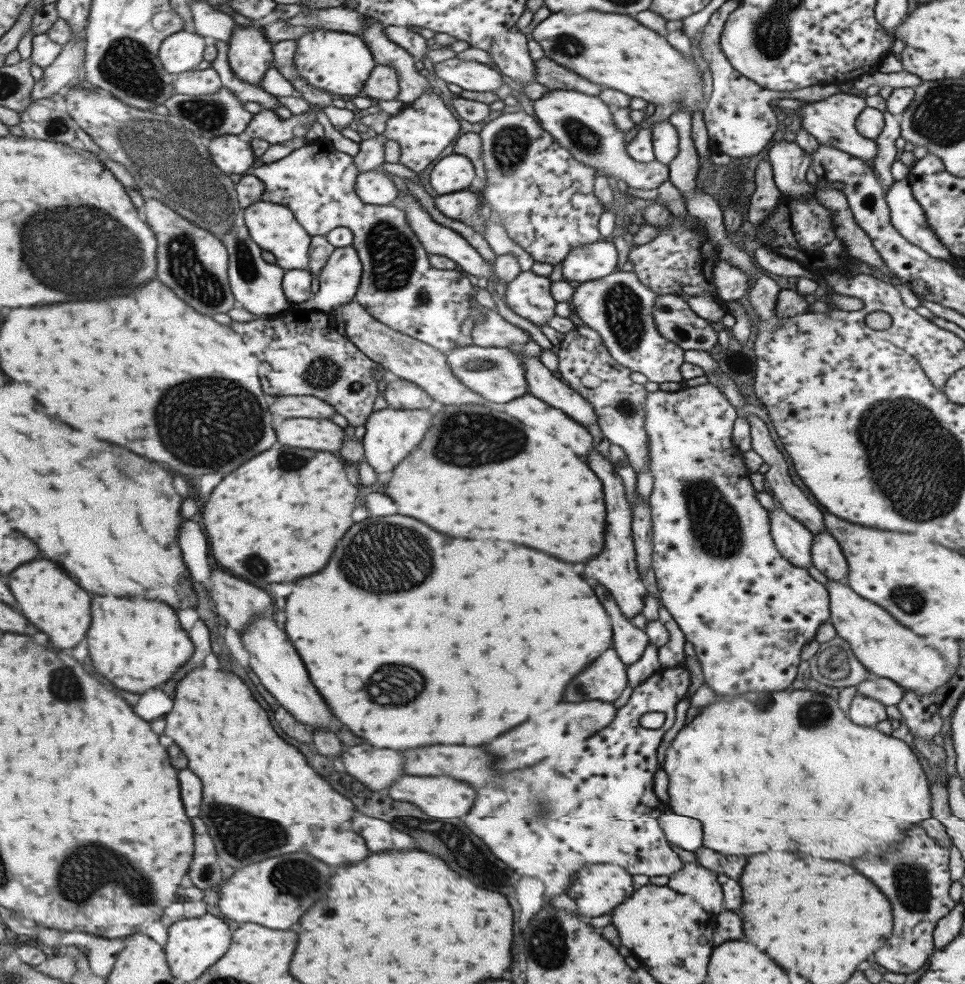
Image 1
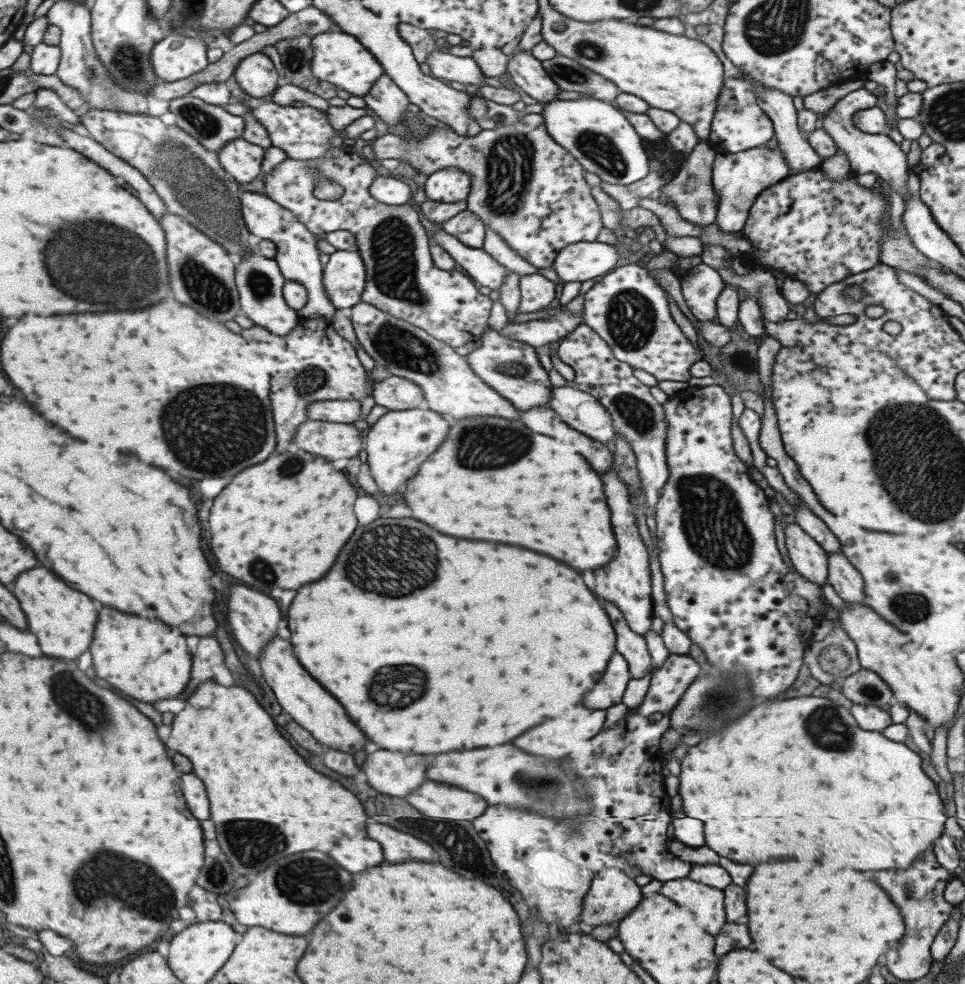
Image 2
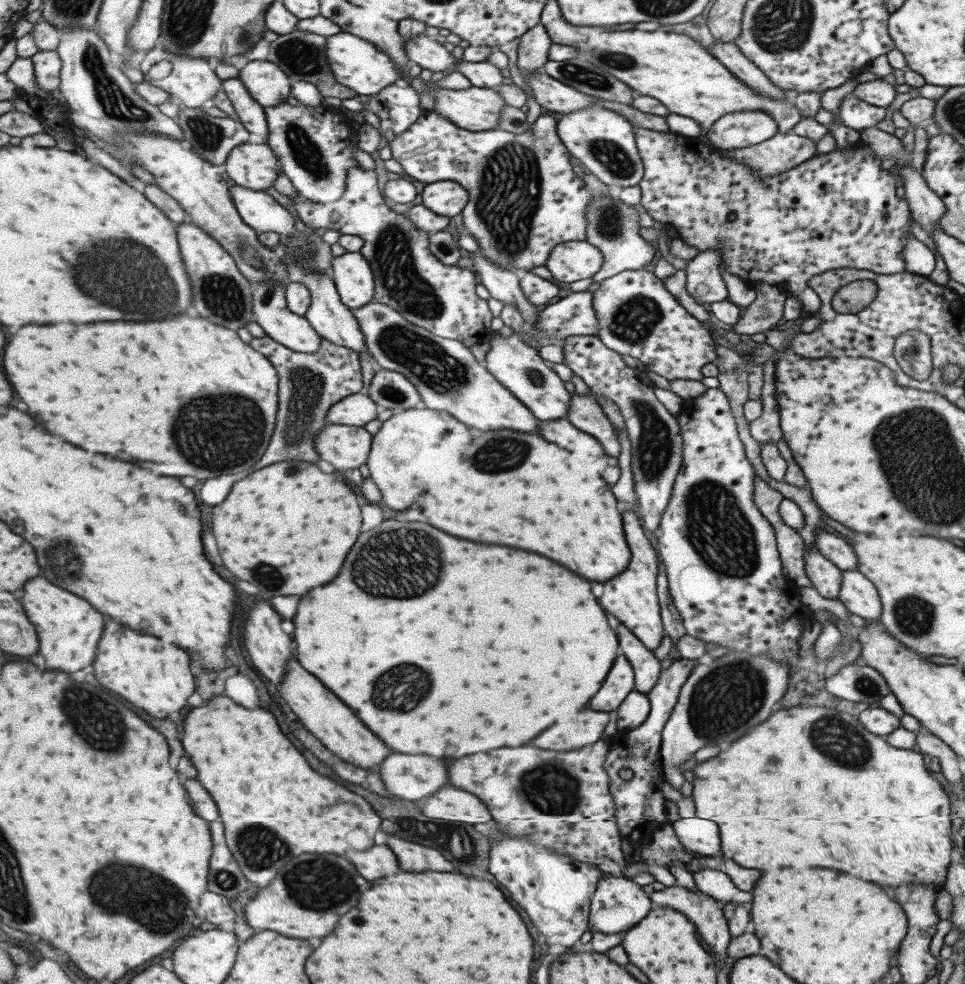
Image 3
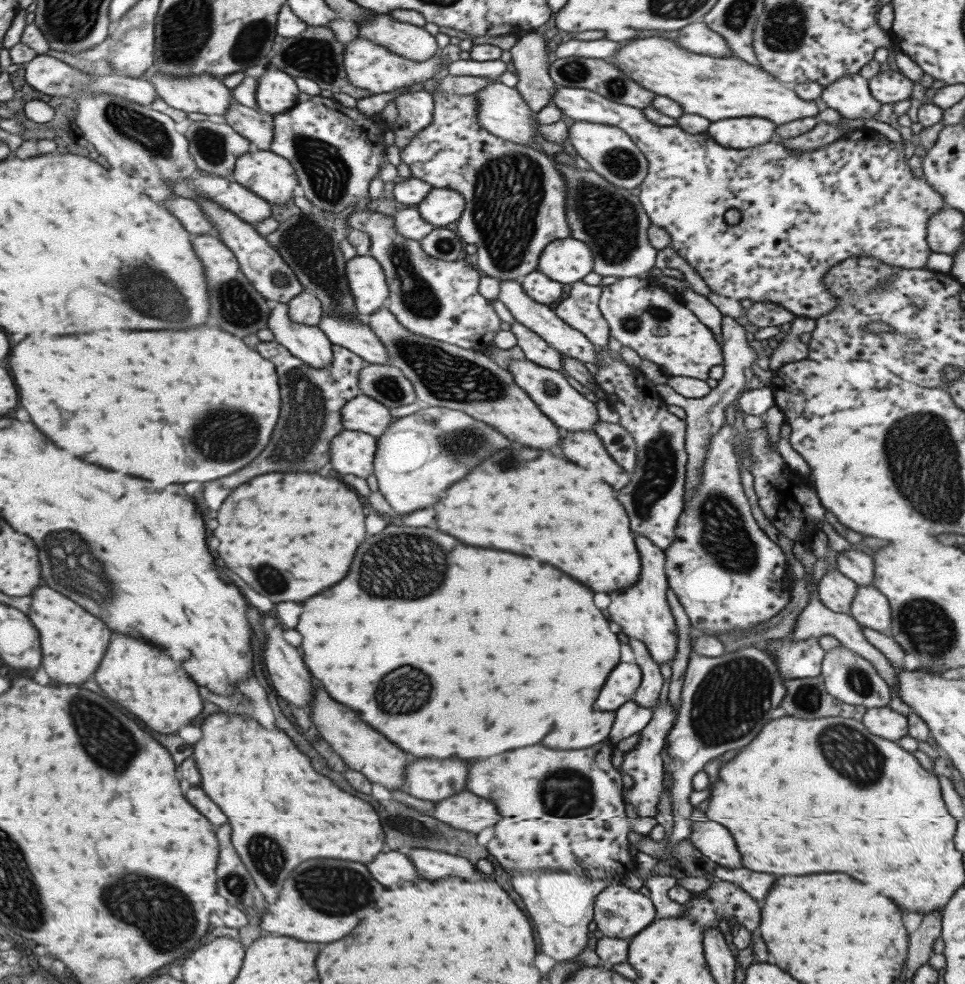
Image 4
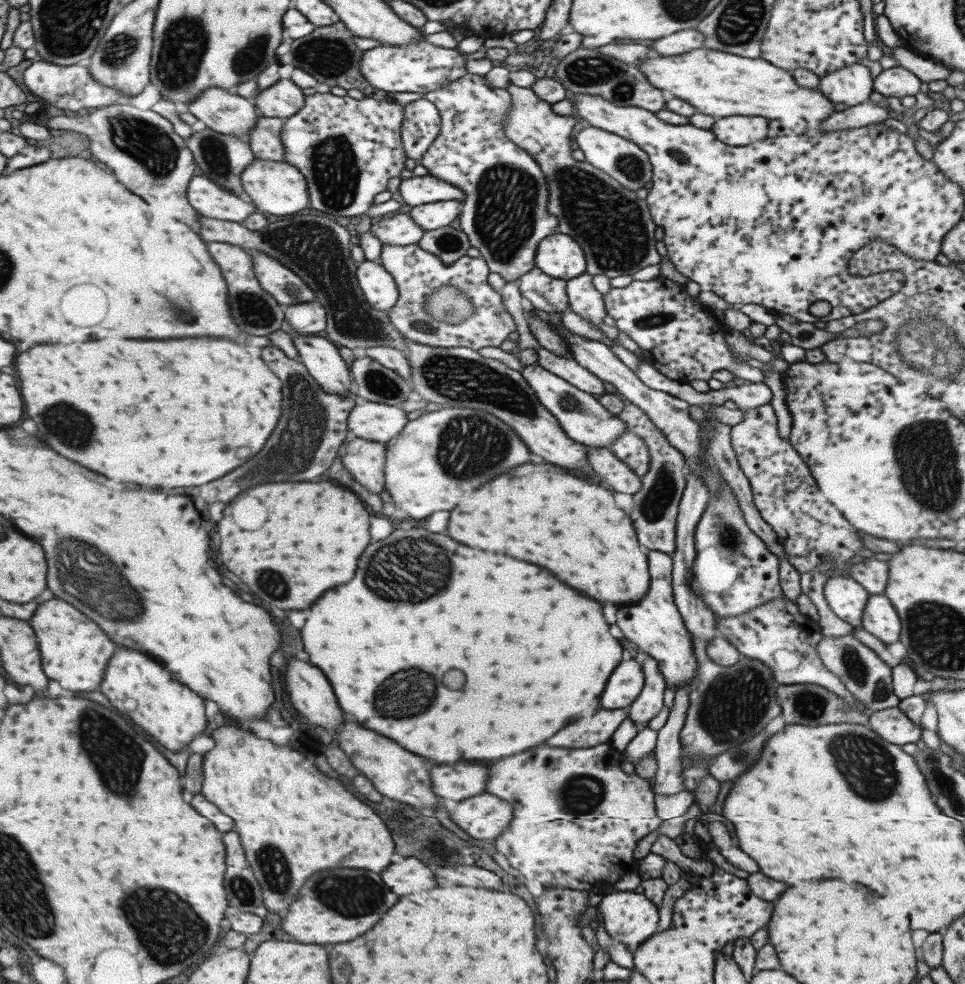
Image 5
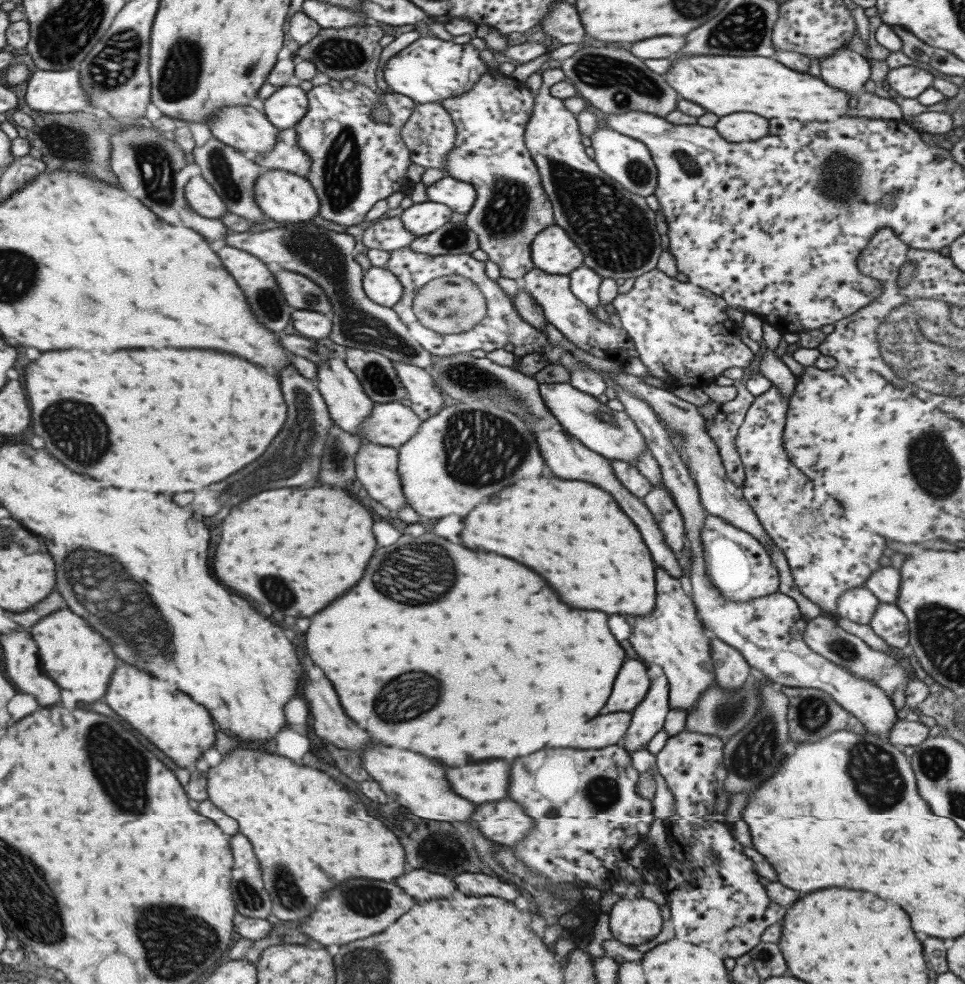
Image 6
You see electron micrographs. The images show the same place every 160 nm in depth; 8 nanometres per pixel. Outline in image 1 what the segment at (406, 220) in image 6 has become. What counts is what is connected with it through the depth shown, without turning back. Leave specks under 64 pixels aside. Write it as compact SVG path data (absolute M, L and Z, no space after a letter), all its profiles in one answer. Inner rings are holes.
M451 153L441 158L431 168L429 186L438 195L444 195L467 189L473 180L474 168L466 156Z

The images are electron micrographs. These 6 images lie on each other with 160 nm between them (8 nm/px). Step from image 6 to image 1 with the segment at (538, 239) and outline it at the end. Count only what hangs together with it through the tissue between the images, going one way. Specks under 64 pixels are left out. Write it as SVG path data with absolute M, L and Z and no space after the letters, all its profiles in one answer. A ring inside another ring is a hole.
M612 241L581 244L560 262L563 280L571 284L598 280L616 271L617 253Z

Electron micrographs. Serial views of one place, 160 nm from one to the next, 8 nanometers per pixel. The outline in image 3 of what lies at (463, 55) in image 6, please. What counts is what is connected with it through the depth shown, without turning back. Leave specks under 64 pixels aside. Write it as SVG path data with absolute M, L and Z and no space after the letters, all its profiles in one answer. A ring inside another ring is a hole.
M338 32L325 39L325 52L329 69L337 83L350 88L354 94L371 96L384 86L400 78L401 71L393 67L389 57L374 44L346 32Z

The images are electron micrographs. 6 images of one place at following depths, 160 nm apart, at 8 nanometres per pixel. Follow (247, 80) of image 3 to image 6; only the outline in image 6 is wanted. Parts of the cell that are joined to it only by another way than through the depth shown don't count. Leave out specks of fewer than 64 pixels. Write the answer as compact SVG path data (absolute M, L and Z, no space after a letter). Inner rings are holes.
M298 86L276 87L264 100L264 113L279 130L295 127L308 111L307 92Z

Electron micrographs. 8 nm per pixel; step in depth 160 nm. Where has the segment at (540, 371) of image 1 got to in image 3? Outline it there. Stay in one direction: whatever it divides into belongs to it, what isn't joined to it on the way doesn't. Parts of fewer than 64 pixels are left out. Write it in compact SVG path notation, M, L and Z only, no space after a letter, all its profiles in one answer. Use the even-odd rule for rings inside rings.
M573 391L570 399L566 410L569 424L597 440L606 455L617 458L619 442L616 430L608 421L601 406L595 402L595 397L591 394L579 395Z

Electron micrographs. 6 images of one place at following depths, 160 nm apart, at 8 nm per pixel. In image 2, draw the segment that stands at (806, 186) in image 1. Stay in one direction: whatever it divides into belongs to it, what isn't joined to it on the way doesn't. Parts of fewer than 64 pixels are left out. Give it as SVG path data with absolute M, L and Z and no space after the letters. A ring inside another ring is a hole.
M739 72L739 79L745 79L755 91L757 104L761 107L761 110L770 118L772 122L772 127L774 130L774 139L776 140L777 146L783 155L786 166L788 166L788 171L786 176L791 176L792 174L799 174L804 170L809 170L819 166L821 163L820 158L818 158L817 153L809 146L805 137L800 135L796 125L796 110L793 108L793 103L791 101L791 96L785 94L781 90L775 90L774 88L769 88L756 80L753 80L748 76L748 74L742 74Z

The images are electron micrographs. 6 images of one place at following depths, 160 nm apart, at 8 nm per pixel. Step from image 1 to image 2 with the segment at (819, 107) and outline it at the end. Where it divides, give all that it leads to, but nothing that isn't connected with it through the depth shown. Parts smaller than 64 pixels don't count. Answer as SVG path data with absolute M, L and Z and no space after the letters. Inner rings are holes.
M864 88L853 90L842 96L829 108L824 115L819 115L820 126L832 139L834 145L840 148L847 157L849 168L852 172L858 174L867 174L873 172L877 177L882 178L890 185L891 189L902 196L906 193L906 178L910 174L909 167L905 162L905 155L899 144L887 138L885 133L867 134L861 132L853 123L852 116L854 112L861 109L871 108L877 102L876 96Z

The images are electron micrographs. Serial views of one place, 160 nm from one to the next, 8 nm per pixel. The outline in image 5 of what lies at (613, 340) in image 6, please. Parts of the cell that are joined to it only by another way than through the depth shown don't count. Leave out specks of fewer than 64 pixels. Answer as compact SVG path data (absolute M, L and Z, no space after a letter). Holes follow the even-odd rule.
M534 267L517 282L524 303L537 311L560 313L568 307L566 282L563 280L546 276Z

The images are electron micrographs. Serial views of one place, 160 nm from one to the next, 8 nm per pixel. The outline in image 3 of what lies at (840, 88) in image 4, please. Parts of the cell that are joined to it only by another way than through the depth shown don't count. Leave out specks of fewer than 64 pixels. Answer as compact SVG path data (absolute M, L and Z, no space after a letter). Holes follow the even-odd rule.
M852 92L840 102L838 118L847 127L857 132L874 128L885 116L885 107L876 107L859 100Z

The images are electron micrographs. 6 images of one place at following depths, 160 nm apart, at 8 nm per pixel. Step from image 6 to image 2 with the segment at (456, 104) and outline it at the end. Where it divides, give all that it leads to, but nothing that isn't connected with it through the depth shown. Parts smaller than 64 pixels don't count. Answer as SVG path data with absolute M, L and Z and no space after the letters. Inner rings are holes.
M539 113L525 114L509 126L481 129L475 136L459 136L452 129L431 126L422 136L403 140L395 133L387 133L375 137L369 144L376 160L396 158L426 175L444 168L459 169L468 174L470 189L464 200L466 209L477 215L484 228L494 230L509 248L535 269L551 268L553 259L564 246L595 241L601 230L600 212L591 196L590 186L583 179L583 167L560 144L553 142Z

